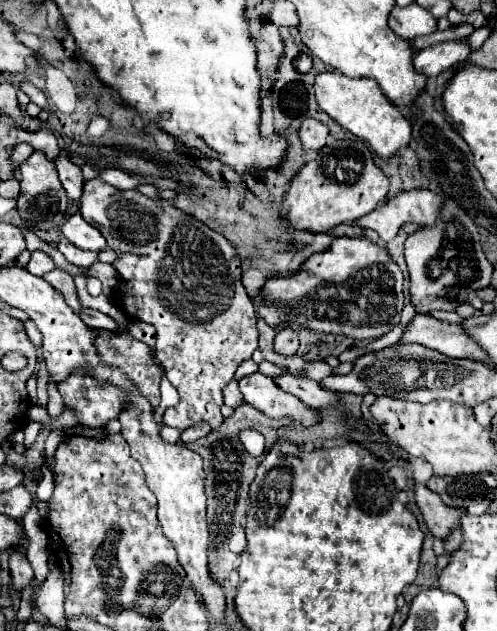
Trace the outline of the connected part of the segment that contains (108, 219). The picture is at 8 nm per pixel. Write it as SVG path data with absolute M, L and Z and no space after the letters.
M102 178L84 184L80 212L88 224L106 236L108 246L118 254L112 264L120 280L114 290L118 292L112 298L114 304L130 320L148 322L156 328L156 356L162 362L170 384L180 394L180 402L164 412L162 422L180 432L198 422L208 422L212 428L218 428L224 420L220 414L224 404L224 384L232 380L236 368L244 360L250 360L252 352L258 348L258 318L254 314L254 304L240 282L242 268L236 248L204 222L178 210L170 200L154 200L138 190L118 190Z

